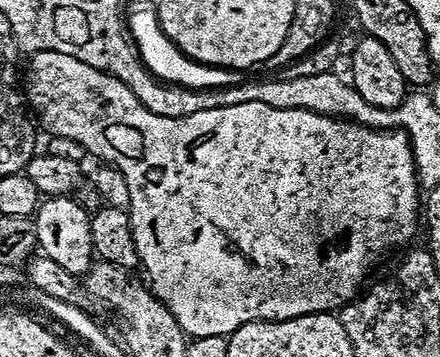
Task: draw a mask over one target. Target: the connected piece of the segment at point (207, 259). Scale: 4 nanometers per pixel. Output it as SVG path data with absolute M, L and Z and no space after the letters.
M37 51L30 54L29 61L31 66L27 69L25 89L28 94L35 93L29 97L29 103L38 124L42 128L44 125L51 137L68 137L81 143L84 154L91 156L92 153L93 156L100 157L103 160L100 162L121 170L125 175L131 194L131 230L139 265L147 272L146 280L152 281L150 284L156 299L165 307L169 307L184 334L195 337L227 337L249 320L284 321L310 313L338 310L356 296L355 277L359 281L365 280L371 265L377 264L390 249L403 244L406 246L406 241L414 235L415 228L421 225L421 186L419 176L415 173L411 141L406 133L401 134L401 139L361 137L358 123L350 119L340 120L325 113L315 114L308 109L295 109L297 127L289 129L285 109L260 101L193 111L193 115L184 117L162 117L153 115L149 107L140 103L137 95L133 95L133 91L129 91L129 87L121 83L121 79L102 73L97 67L89 67L89 63L81 63L81 59L73 59L73 55L61 55L61 51Z

